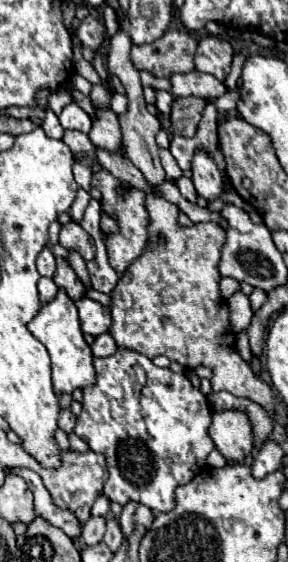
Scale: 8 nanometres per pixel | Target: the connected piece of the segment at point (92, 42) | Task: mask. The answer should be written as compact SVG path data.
M86 16L76 32L76 36L80 38L80 42L92 50L98 50L100 44L104 42L104 24L100 20L96 20L94 16Z

